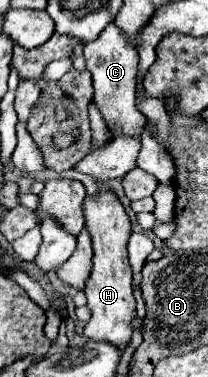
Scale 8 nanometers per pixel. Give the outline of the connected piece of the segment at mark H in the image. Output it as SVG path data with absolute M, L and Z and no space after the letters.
M101 191L97 197L85 199L85 227L93 239L93 271L85 287L87 307L91 309L91 319L85 323L83 335L91 341L105 341L117 349L125 349L131 341L131 319L135 319L135 299L133 299L133 273L127 259L127 239L131 235L129 217L113 191Z

